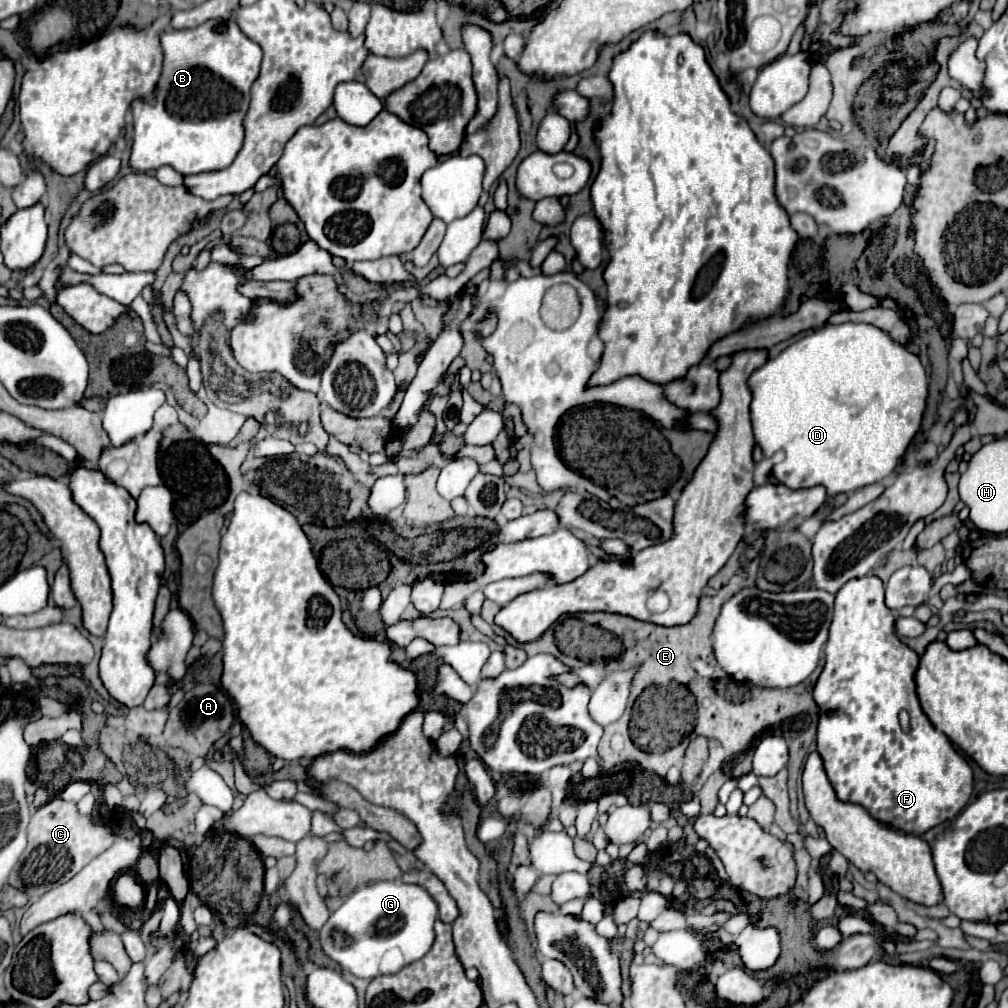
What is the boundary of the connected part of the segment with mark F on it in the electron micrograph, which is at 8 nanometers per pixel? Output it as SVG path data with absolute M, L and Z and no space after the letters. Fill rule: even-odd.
M864 575L864 577L858 577L858 579L850 579L838 593L836 593L836 605L834 605L834 619L832 619L832 625L830 625L830 637L826 641L826 665L824 665L824 671L814 687L814 701L818 703L820 707L820 721L818 721L818 753L822 755L824 759L824 769L828 773L828 779L830 783L834 785L836 793L838 793L838 799L840 801L846 801L846 803L856 803L856 805L862 805L866 811L870 811L872 817L880 819L882 823L888 823L900 831L906 831L906 833L912 833L912 835L924 835L926 831L930 831L932 827L944 823L944 821L952 821L968 803L968 799L971 798L974 787L974 776L970 765L966 763L966 759L962 755L958 755L950 743L950 739L946 735L942 735L932 723L930 719L926 717L926 713L922 711L920 707L920 701L918 701L918 693L916 693L916 679L914 679L914 673L920 665L920 657L908 649L904 643L900 643L900 639L896 637L894 633L894 613L884 605L884 583L880 577L876 575ZM906 709L910 713L910 725L912 729L910 731L902 731L900 727L900 721L898 721L898 713Z

